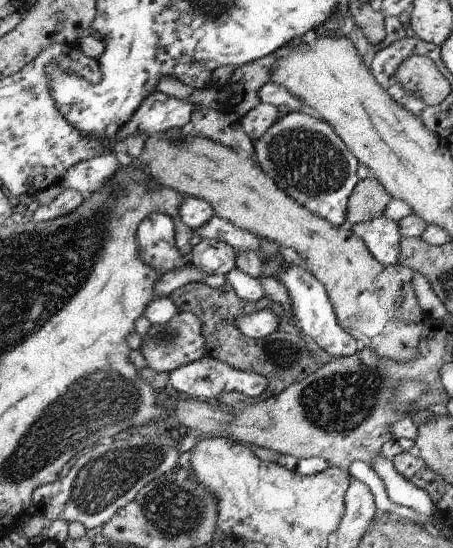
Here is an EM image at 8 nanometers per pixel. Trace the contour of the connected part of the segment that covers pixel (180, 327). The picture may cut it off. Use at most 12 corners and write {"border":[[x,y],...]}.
{"border":[[178,311],[151,324],[139,352],[172,373],[207,355],[202,322]]}

